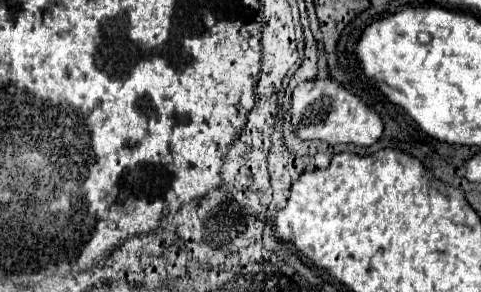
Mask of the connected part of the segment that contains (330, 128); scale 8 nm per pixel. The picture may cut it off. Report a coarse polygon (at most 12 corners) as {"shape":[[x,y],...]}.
{"shape":[[336,80],[290,98],[292,130],[330,146],[372,146],[380,116]]}

